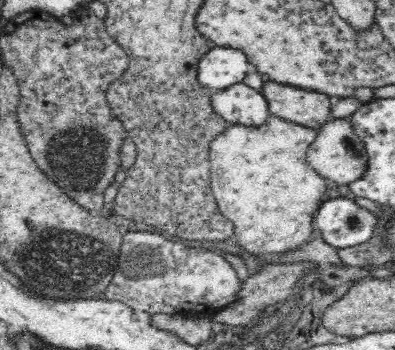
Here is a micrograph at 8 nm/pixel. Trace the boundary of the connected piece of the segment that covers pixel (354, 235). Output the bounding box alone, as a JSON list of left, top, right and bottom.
[315,196,377,248]

